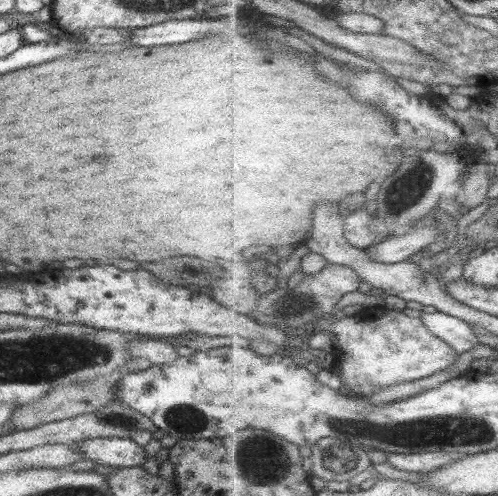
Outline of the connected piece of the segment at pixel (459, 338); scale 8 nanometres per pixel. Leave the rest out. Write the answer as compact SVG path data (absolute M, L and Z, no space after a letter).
M436 311L434 313L423 312L422 318L434 334L446 339L446 342L452 344L462 354L470 352L481 344L475 328L462 317Z

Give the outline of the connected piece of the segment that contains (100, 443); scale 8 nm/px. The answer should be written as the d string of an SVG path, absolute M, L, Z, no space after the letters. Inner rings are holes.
M92 438L70 445L78 447L78 451L82 453L82 460L93 460L104 466L142 467L148 458L144 447L128 438Z

